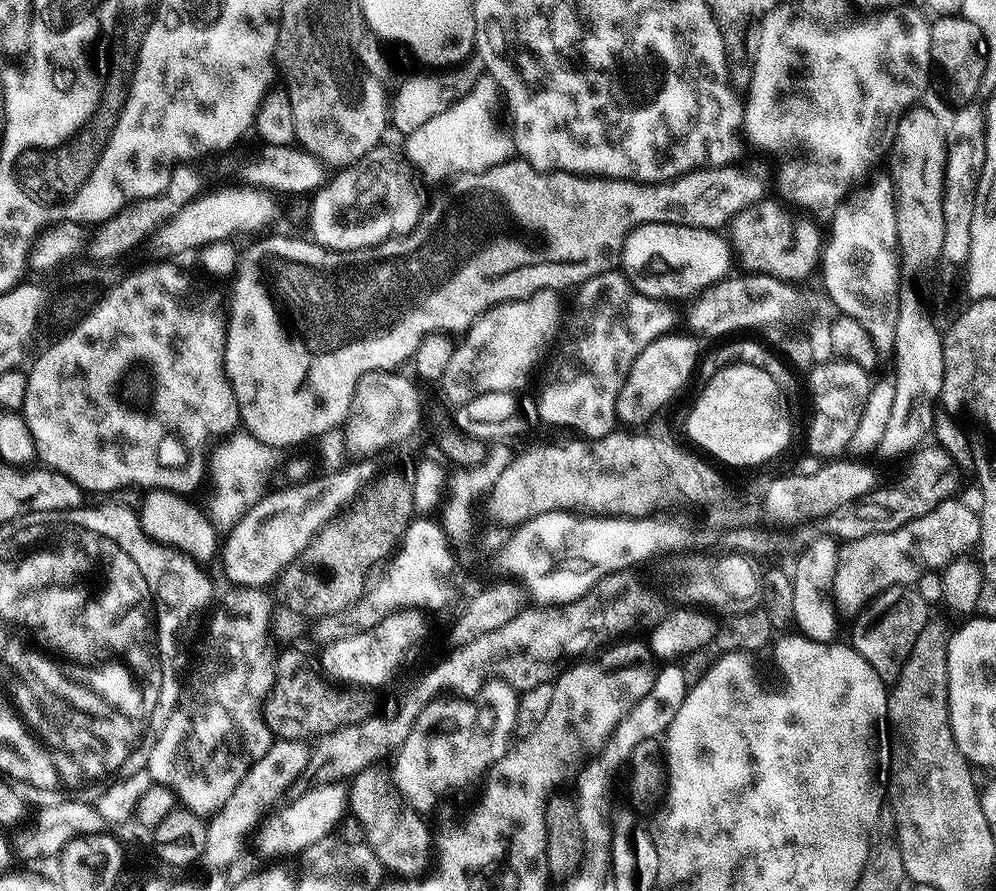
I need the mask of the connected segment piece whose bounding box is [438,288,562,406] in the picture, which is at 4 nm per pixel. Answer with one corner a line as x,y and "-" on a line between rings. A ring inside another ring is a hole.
543,288
529,296
508,298
506,302
504,300
493,308
487,308
469,326
456,345
446,366
446,374
438,381
452,406
466,404
490,391
516,394
520,392
519,388
527,386
528,375
536,367
541,367
542,361
549,355
550,345
562,331
560,296
561,293
555,288

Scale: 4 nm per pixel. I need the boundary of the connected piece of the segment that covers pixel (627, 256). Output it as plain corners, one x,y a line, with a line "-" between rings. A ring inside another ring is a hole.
642,224
624,240
618,261
625,278
644,296
677,302
729,275
734,253
725,237
711,228
691,228
677,224

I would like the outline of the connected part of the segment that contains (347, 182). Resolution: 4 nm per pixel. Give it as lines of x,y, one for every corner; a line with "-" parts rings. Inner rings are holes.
387,146
375,148
357,164
341,168
333,176
336,176
333,180
331,177
316,189
311,197
312,208
310,204
306,216
306,221
312,227
311,239
323,248
339,252
373,248
385,240
405,236
414,230
426,210
418,173
403,151
396,149
395,152

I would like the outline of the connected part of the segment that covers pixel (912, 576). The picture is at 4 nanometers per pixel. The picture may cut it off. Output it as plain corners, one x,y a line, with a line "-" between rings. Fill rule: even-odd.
960,498
944,500
930,514
898,526
886,534
866,534
866,538
840,544
838,570
834,570
832,598
841,617
855,618
874,597
899,584
915,585
924,572
943,569
968,547
980,543
980,517
977,509
963,504

